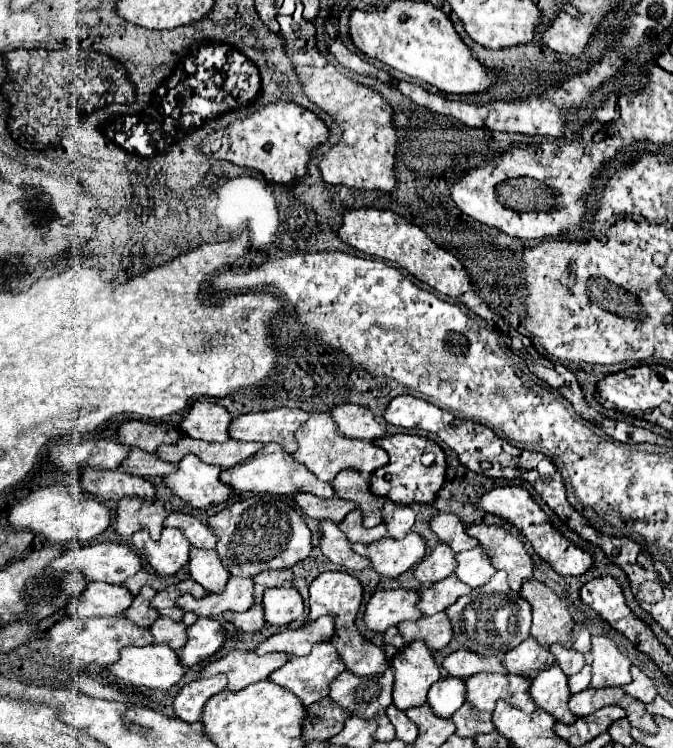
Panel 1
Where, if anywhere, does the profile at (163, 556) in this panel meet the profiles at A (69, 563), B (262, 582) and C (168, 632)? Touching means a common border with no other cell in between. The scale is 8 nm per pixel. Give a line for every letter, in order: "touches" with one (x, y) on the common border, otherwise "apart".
A: touches (138, 551)
B: apart
C: apart

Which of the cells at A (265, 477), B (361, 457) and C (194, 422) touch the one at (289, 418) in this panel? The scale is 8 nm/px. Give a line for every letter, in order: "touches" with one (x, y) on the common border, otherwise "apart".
A: touches (280, 445)
B: touches (295, 435)
C: touches (227, 428)

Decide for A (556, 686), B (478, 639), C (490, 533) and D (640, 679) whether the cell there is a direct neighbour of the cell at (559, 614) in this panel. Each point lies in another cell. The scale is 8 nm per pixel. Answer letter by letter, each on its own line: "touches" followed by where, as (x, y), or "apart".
A: apart
B: touches (531, 610)
C: touches (524, 582)
D: apart

